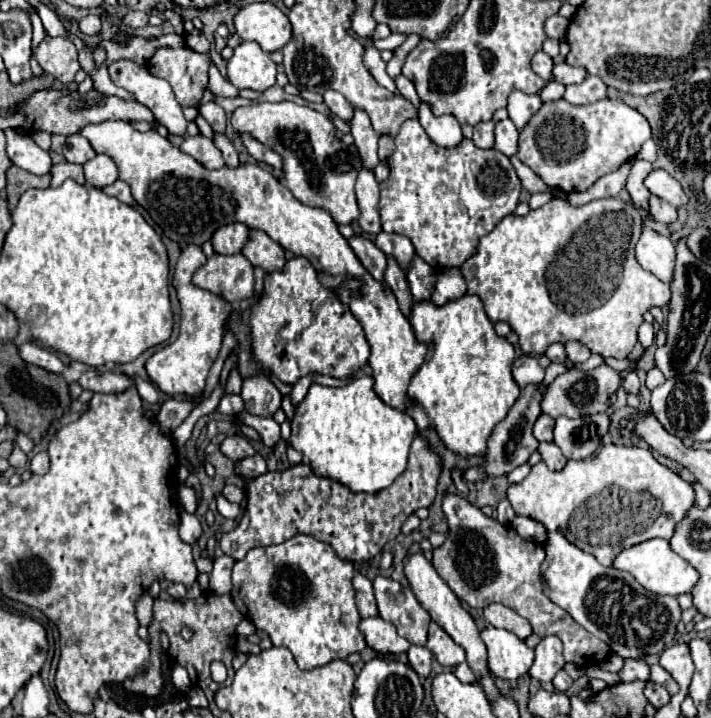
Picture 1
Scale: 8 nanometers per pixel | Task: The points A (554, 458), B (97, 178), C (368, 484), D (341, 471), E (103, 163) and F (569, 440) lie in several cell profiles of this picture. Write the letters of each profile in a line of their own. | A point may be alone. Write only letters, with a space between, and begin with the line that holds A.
A
B E
C D
F

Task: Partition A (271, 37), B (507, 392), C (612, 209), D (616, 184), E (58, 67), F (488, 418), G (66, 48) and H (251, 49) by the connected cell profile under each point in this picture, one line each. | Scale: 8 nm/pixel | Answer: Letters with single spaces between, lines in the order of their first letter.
A
B F
C
D
E G
H

